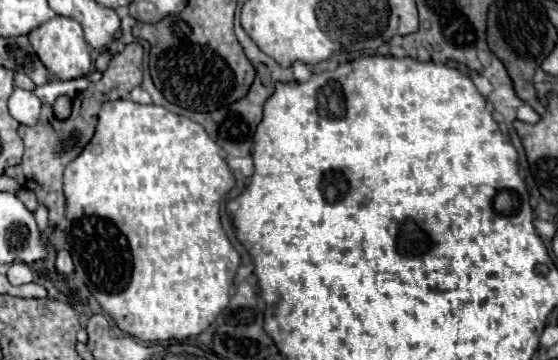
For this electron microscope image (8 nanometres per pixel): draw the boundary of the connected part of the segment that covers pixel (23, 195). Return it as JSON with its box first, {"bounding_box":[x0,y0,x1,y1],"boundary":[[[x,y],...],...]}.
{"bounding_box":[16,188,38,210],"boundary":[[[20,188],[20,190],[16,192],[16,196],[22,200],[22,204],[24,204],[28,210],[36,210],[36,208],[38,208],[38,200],[36,200],[34,192],[30,192],[30,190],[26,190],[26,188]]]}

